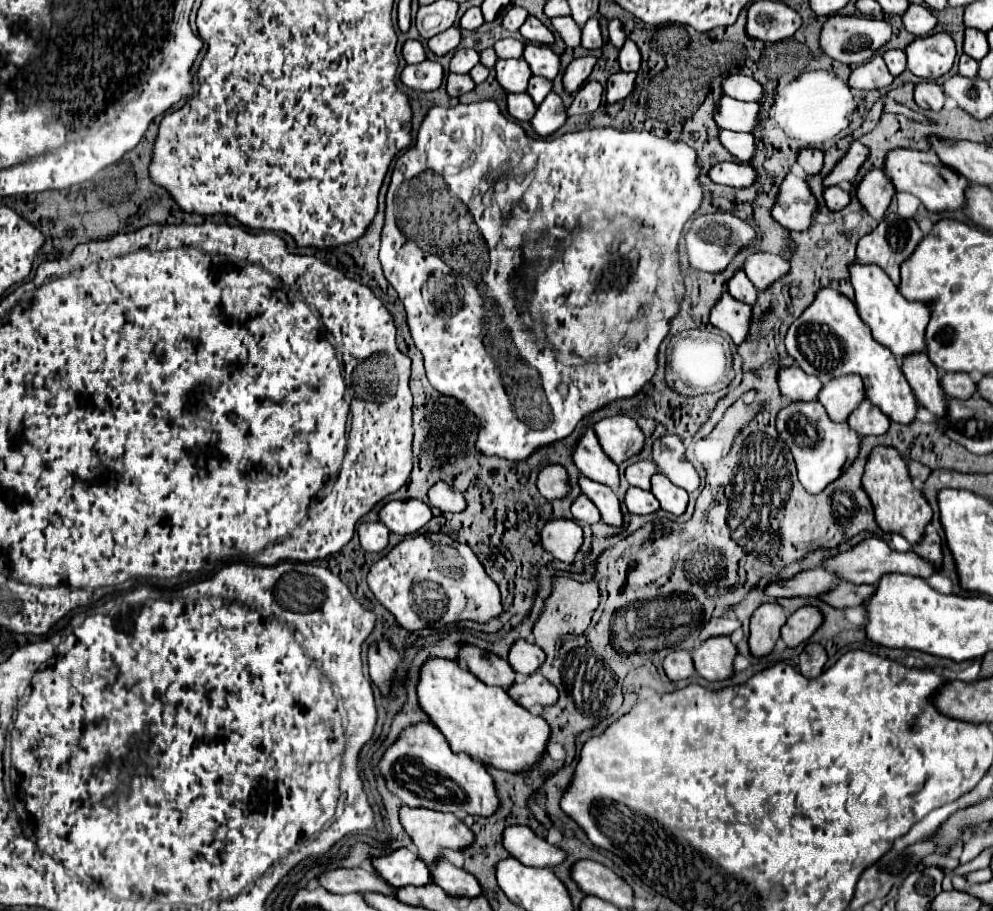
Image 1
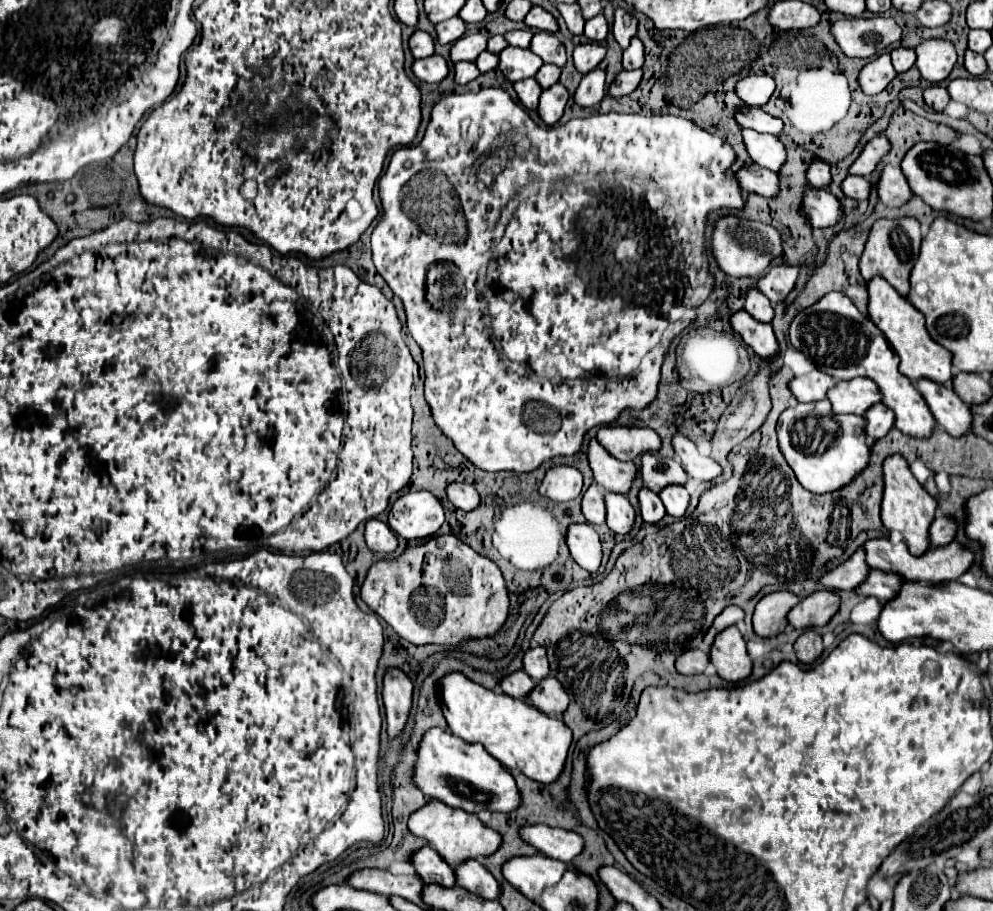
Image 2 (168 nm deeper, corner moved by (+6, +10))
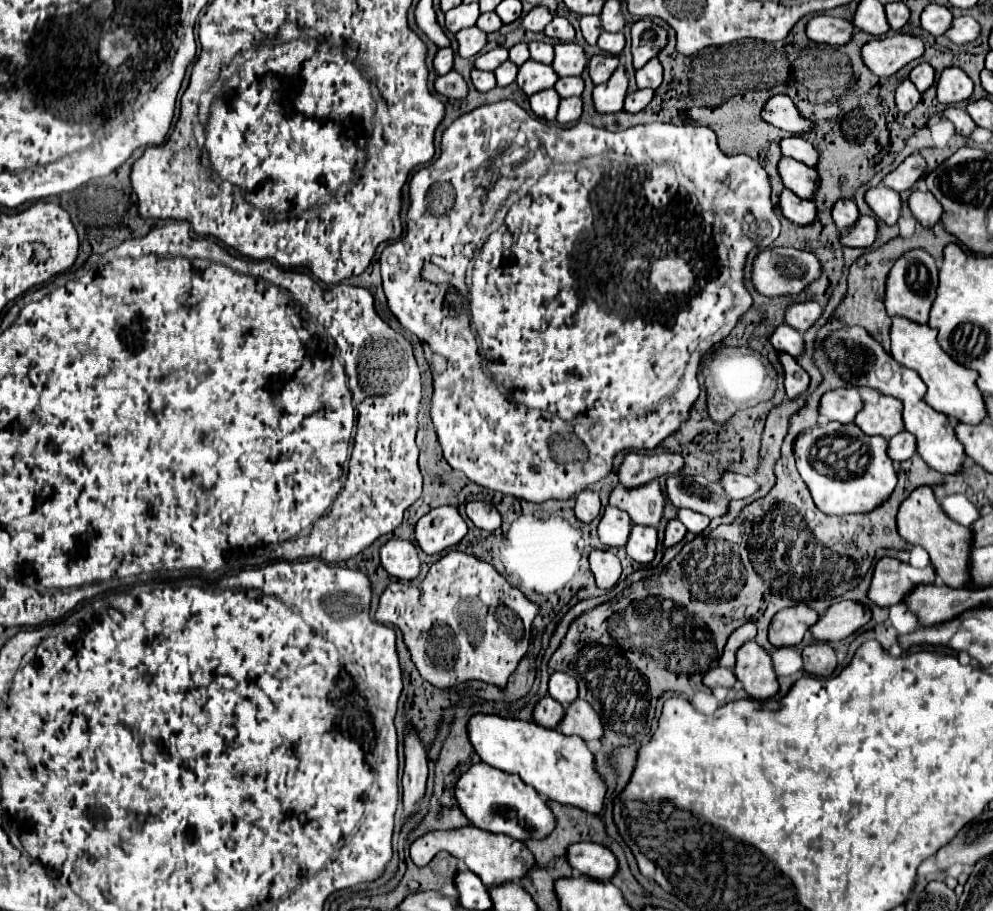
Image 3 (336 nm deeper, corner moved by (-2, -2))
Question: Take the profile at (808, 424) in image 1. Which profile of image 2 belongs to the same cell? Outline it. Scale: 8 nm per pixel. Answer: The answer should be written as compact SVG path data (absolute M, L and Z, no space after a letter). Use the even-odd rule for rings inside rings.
M824 400L824 408L822 410L818 406L820 406L818 402L804 402L804 404L798 402L796 406L790 406L790 408L786 408L780 414L778 426L776 426L780 450L782 450L784 458L786 458L786 462L794 470L798 482L808 492L812 492L812 494L824 494L824 492L832 492L832 490L842 488L860 470L866 468L868 456L870 456L870 446L866 444L866 432L864 432L864 418L862 416L854 416L854 414L834 414L834 412L830 412L830 404L826 400Z

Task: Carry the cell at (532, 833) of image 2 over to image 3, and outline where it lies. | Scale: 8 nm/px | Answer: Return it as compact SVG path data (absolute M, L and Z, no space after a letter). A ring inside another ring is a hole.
M580 842L570 846L568 862L574 870L594 880L612 880L618 872L618 860L610 848L594 842Z

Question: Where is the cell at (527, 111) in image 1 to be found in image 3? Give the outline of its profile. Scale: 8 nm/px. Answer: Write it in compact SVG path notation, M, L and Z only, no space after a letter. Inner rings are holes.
M554 88L536 92L530 96L530 106L532 112L544 120L544 122L554 122L556 120L556 112L558 112L558 104L560 104L560 96Z

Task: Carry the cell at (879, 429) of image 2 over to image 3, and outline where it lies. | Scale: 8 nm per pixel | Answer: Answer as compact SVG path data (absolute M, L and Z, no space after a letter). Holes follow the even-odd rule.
M902 432L896 434L894 438L888 440L888 456L898 464L902 464L904 460L910 460L916 452L916 438L910 432Z

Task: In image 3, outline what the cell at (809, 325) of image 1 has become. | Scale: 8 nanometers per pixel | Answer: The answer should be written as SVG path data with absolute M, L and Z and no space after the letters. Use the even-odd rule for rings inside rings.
M852 326L852 328L840 328L834 332L826 342L824 348L828 352L830 362L834 368L854 386L870 386L874 390L880 390L882 394L890 394L898 398L904 404L904 426L910 434L918 440L918 454L924 458L924 462L942 472L942 474L960 474L964 472L966 452L964 446L958 442L954 426L948 416L942 412L936 412L932 406L924 402L926 384L920 380L920 376L914 370L906 370L902 364L898 364L864 328Z

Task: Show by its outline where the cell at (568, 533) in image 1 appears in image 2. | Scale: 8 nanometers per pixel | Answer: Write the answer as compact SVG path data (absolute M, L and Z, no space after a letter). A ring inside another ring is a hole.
M586 522L570 524L566 530L566 546L578 566L582 566L588 572L598 570L602 560L602 550L600 550L600 538L594 526Z

